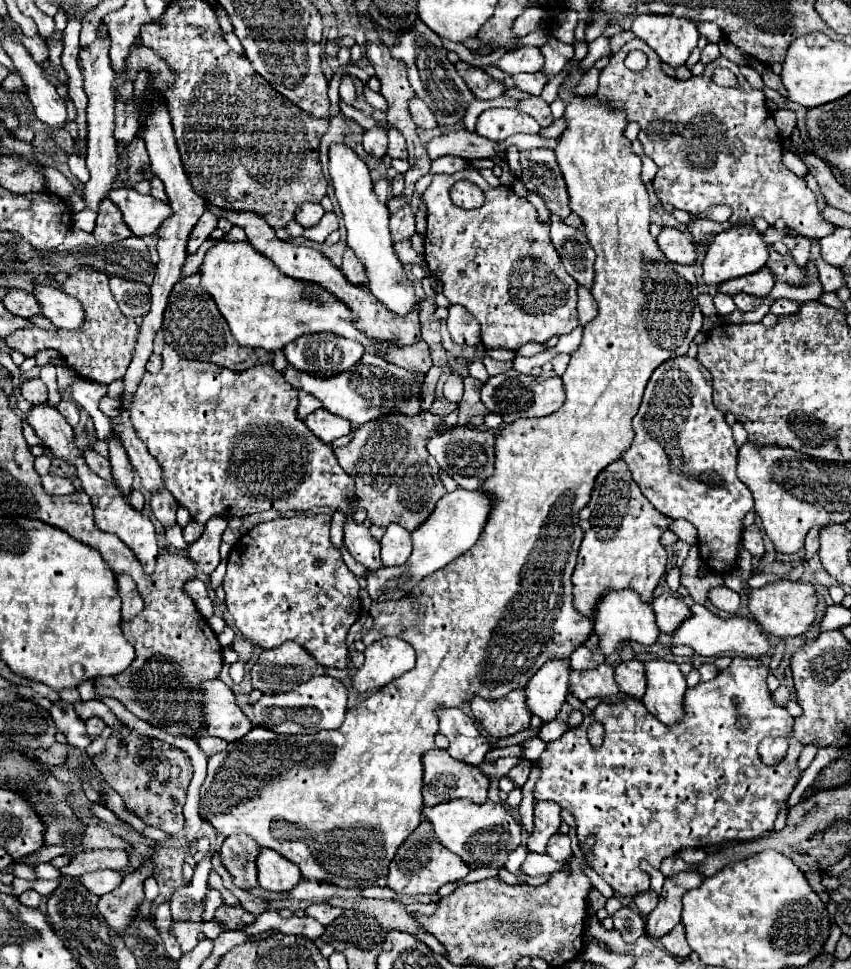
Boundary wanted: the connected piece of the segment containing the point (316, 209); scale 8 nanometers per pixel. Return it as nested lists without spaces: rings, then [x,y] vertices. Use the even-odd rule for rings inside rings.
[[[306,202],[302,208],[298,208],[298,216],[296,216],[296,222],[300,222],[304,228],[310,228],[314,224],[318,224],[322,220],[322,216],[326,214],[326,210],[320,206],[320,204],[312,204],[312,202]]]

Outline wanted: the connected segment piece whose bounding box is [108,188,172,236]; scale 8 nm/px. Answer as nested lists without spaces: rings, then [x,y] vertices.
[[[114,188],[108,192],[108,198],[122,210],[124,222],[136,236],[156,232],[162,220],[172,214],[166,202],[160,202],[150,194],[144,196],[130,188]]]

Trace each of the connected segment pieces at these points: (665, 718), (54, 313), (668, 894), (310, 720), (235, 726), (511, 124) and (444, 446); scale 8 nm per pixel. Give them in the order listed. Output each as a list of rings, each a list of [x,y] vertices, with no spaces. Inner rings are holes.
[[[648,660],[646,666],[646,694],[644,706],[652,716],[664,724],[674,724],[684,716],[684,692],[686,678],[678,670],[676,662]]]
[[[52,286],[38,288],[34,296],[42,306],[42,314],[50,318],[58,328],[78,330],[84,324],[86,312],[74,296],[66,296],[66,292],[60,292],[58,288]]]
[[[692,870],[678,872],[666,878],[658,906],[646,916],[646,928],[644,928],[646,936],[650,936],[652,940],[666,936],[680,922],[680,912],[682,912],[680,900],[684,892],[700,886],[700,882],[702,882],[702,876],[698,876],[698,872],[692,872]]]
[[[314,676],[296,690],[282,694],[264,694],[262,700],[254,704],[254,724],[270,728],[278,734],[310,734],[320,730],[340,728],[346,714],[348,690],[332,676]]]
[[[220,678],[202,684],[202,690],[206,692],[204,726],[210,736],[234,742],[254,728],[248,716],[236,704],[234,692]]]
[[[490,108],[484,110],[476,122],[476,132],[488,140],[504,140],[512,134],[538,134],[541,127],[532,116],[526,116],[514,108]]]
[[[456,426],[450,432],[430,440],[428,452],[436,458],[440,468],[446,470],[458,482],[458,486],[462,486],[466,490],[478,490],[486,482],[486,478],[490,478],[494,474],[494,442],[496,442],[496,438],[488,430]]]

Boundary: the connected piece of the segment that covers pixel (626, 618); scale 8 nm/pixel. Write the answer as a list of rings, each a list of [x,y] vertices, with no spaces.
[[[624,588],[624,590],[610,590],[606,592],[596,608],[594,608],[594,632],[598,636],[598,644],[600,650],[610,656],[610,650],[616,650],[620,642],[624,640],[634,640],[640,642],[644,646],[652,646],[660,634],[656,620],[654,620],[654,610],[650,604],[644,604],[638,596],[638,592],[634,592],[632,588]]]

